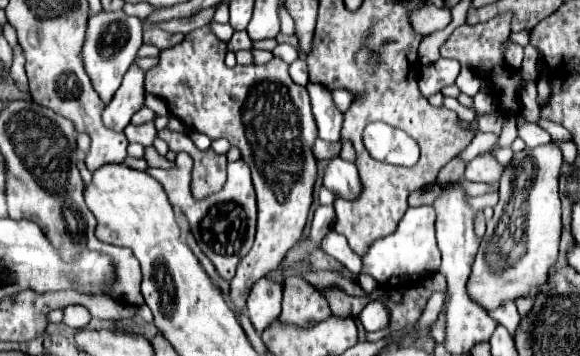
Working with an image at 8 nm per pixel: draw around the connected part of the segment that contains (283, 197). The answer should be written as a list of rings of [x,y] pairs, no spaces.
[[[202,27],[184,37],[182,43],[164,49],[158,57],[158,65],[146,71],[146,91],[166,101],[170,113],[178,117],[186,127],[196,129],[210,139],[228,139],[242,151],[242,159],[252,169],[252,181],[258,199],[258,227],[250,253],[238,263],[236,275],[230,281],[230,299],[234,309],[244,309],[252,283],[266,277],[272,269],[278,269],[286,253],[298,243],[306,225],[308,209],[312,205],[312,187],[316,179],[316,159],[312,155],[312,143],[316,139],[314,117],[310,111],[310,99],[304,87],[298,87],[290,75],[288,65],[274,57],[266,65],[236,65],[234,69],[224,65],[226,43],[210,33],[210,27]]]

